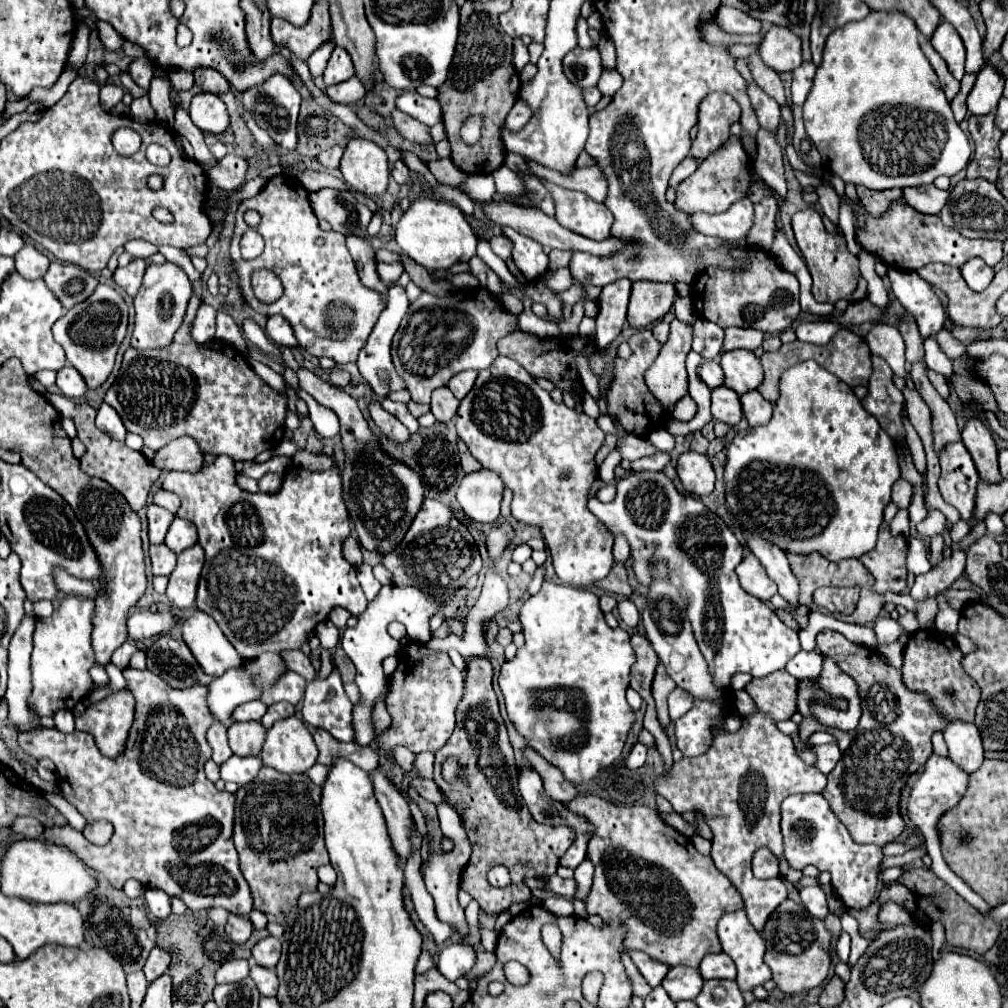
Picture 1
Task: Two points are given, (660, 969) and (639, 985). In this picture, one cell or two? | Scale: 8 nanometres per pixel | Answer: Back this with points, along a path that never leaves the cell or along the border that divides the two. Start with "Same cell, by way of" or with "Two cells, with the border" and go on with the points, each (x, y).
Two cells, with the border (629, 952), (634, 965), (636, 965), (642, 977), (644, 977), (646, 983), (653, 988)

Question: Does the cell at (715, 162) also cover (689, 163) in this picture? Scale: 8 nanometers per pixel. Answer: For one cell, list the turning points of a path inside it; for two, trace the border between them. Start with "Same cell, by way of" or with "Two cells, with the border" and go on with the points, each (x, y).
Two cells, with the border (675, 188), (680, 183), (682, 183), (684, 179), (690, 177), (692, 173), (695, 173), (696, 169), (698, 169), (701, 162)

